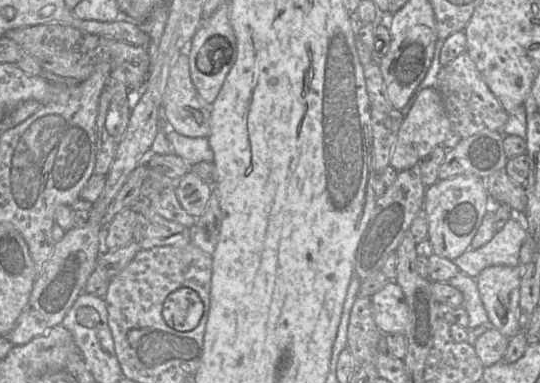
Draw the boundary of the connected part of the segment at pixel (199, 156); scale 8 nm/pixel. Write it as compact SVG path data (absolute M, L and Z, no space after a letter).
M175 130L167 134L167 139L174 153L184 159L190 166L206 161L213 162L214 152L206 137L187 137Z

